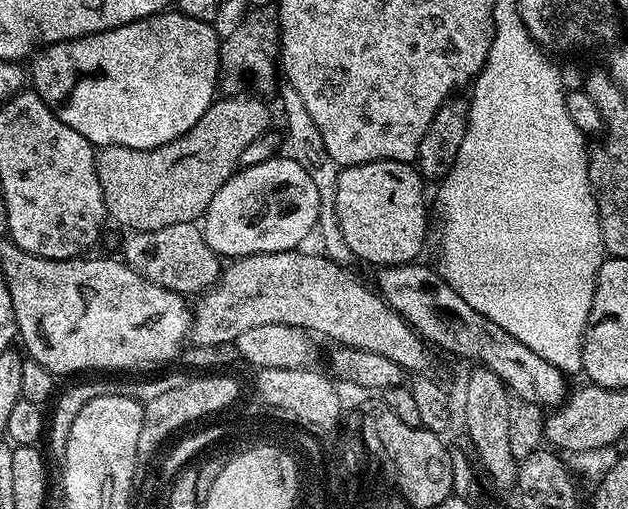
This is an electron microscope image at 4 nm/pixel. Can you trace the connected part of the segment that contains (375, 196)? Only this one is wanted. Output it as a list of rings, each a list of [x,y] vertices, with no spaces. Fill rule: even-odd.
[[[368,161],[362,165],[346,165],[341,169],[335,191],[337,225],[347,239],[352,256],[361,261],[370,261],[373,267],[386,265],[407,265],[418,260],[425,245],[425,228],[429,217],[425,214],[426,182],[412,164],[404,161]]]

